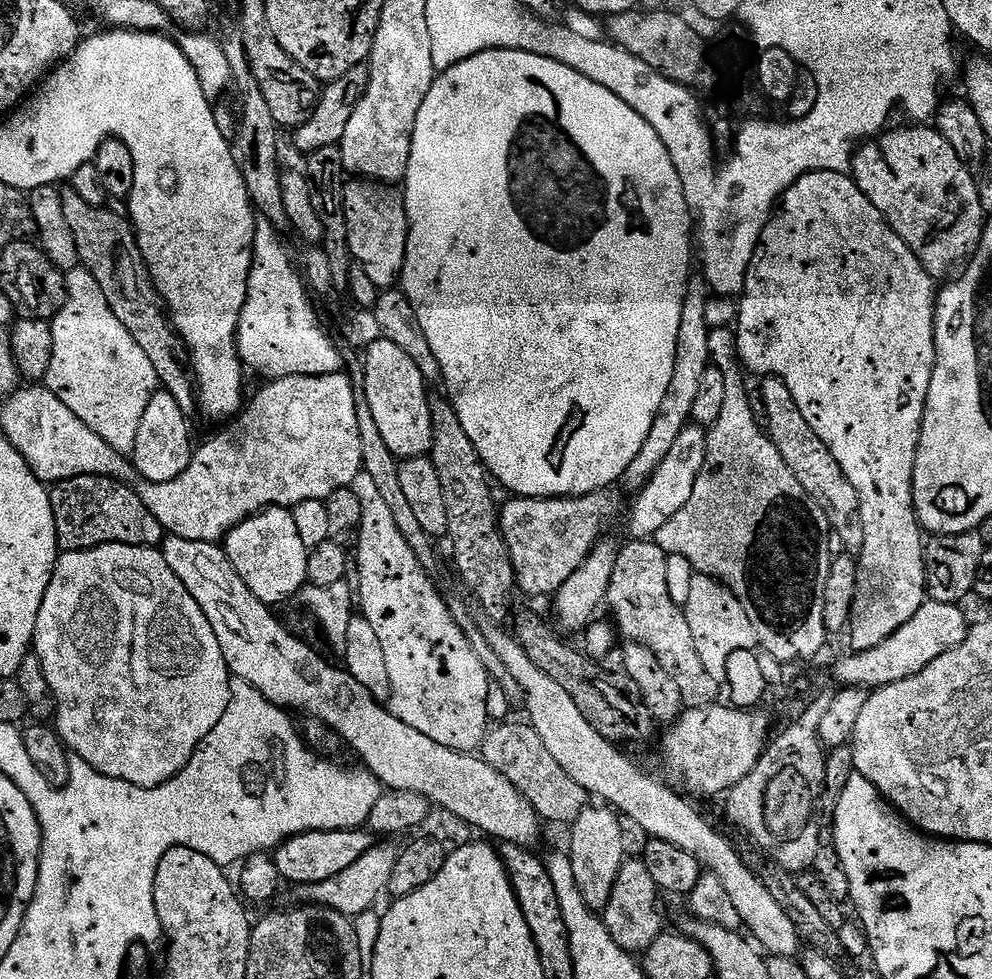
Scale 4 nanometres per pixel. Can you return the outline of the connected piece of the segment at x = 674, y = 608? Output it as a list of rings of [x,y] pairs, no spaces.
[[[636,538],[623,545],[611,575],[606,604],[612,610],[613,621],[621,637],[625,641],[646,646],[658,658],[663,670],[683,694],[685,707],[704,708],[717,703],[722,686],[706,673],[698,650],[694,650],[694,638],[691,637],[683,607],[676,605],[670,597],[666,585],[667,558],[655,541],[646,538]]]

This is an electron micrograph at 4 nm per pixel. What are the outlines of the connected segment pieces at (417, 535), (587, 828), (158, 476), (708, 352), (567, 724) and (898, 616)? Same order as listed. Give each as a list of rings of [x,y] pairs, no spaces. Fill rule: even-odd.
[[[356,364],[347,365],[346,375],[352,381],[354,398],[356,401],[356,413],[358,414],[358,434],[362,438],[362,462],[364,463],[362,471],[370,474],[371,480],[374,481],[381,497],[390,509],[390,515],[393,516],[398,530],[402,533],[402,538],[406,538],[407,545],[414,550],[415,557],[418,558],[419,564],[424,571],[429,574],[436,573],[438,568],[438,556],[434,548],[435,541],[433,537],[422,530],[422,525],[417,521],[416,515],[412,512],[410,502],[406,499],[405,492],[402,491],[402,481],[398,479],[398,470],[400,469],[400,460],[392,453],[390,446],[386,446],[386,441],[382,438],[378,425],[374,422],[374,414],[370,414],[370,402],[364,399],[364,365]]]
[[[589,806],[570,826],[572,841],[566,845],[566,851],[572,869],[574,882],[578,882],[578,890],[582,890],[582,898],[586,898],[586,906],[594,913],[603,913],[606,902],[610,902],[610,894],[614,890],[614,882],[624,865],[624,828],[621,817],[608,806]]]
[[[157,390],[150,398],[146,411],[142,414],[142,423],[138,426],[138,438],[134,442],[130,453],[130,459],[136,465],[140,479],[150,482],[174,482],[186,466],[190,466],[194,443],[188,433],[189,417],[174,402],[174,394],[163,390]]]
[[[693,279],[684,294],[682,322],[678,322],[678,346],[674,350],[674,378],[670,378],[670,386],[662,397],[662,406],[658,406],[658,414],[654,414],[654,426],[650,426],[650,434],[646,434],[646,442],[642,442],[642,450],[638,450],[638,458],[634,458],[634,462],[630,462],[630,466],[624,472],[622,484],[623,487],[629,488],[629,493],[639,492],[650,482],[654,470],[658,470],[658,466],[666,460],[666,454],[670,454],[674,442],[678,442],[678,434],[682,434],[682,430],[689,427],[702,377],[713,363],[714,332],[706,326],[706,306],[709,299],[710,292],[703,279]]]
[[[485,627],[486,640],[522,688],[523,707],[528,710],[530,726],[538,738],[542,738],[546,750],[550,750],[554,762],[558,762],[558,766],[562,766],[562,770],[566,770],[566,774],[570,774],[570,778],[574,778],[574,782],[578,782],[589,797],[596,799],[597,796],[600,799],[597,801],[611,806],[621,817],[629,816],[645,832],[645,837],[674,842],[674,846],[682,846],[682,850],[694,854],[694,858],[698,858],[707,871],[716,875],[718,882],[722,882],[734,910],[738,910],[741,925],[752,931],[751,939],[769,957],[795,957],[801,951],[802,941],[794,922],[790,922],[786,910],[774,902],[770,890],[766,890],[766,886],[762,886],[759,878],[749,870],[742,852],[740,856],[739,850],[722,833],[712,829],[711,822],[692,805],[695,803],[691,799],[685,798],[675,787],[667,788],[662,781],[640,772],[639,766],[624,753],[627,751],[602,738],[602,734],[586,722],[574,698],[570,698],[570,694],[566,694],[566,690],[562,690],[550,674],[542,674],[542,670],[530,662],[515,635],[507,631],[504,633],[500,628],[503,627]]]
[[[808,172],[802,178],[798,178],[798,182],[791,184],[780,197],[780,203],[773,211],[772,219],[765,226],[760,244],[750,262],[744,290],[738,300],[734,333],[736,332],[736,352],[741,360],[739,363],[749,373],[757,372],[757,377],[777,376],[779,380],[786,382],[790,394],[794,394],[794,402],[798,402],[798,410],[802,418],[806,418],[814,434],[818,434],[818,438],[826,442],[830,454],[834,454],[838,466],[842,466],[842,474],[846,474],[846,478],[850,478],[850,486],[858,490],[862,510],[862,530],[866,530],[866,542],[858,557],[857,594],[853,602],[852,619],[846,629],[846,637],[848,636],[849,642],[852,643],[850,646],[852,652],[874,650],[874,646],[886,642],[886,638],[890,638],[894,630],[906,626],[906,622],[910,622],[910,618],[918,614],[926,599],[924,582],[926,536],[921,529],[920,521],[916,518],[912,483],[922,418],[926,410],[926,394],[930,390],[930,378],[934,374],[936,361],[934,326],[938,288],[937,285],[932,284],[935,284],[932,275],[922,266],[922,262],[918,262],[910,246],[906,246],[906,242],[898,238],[898,234],[888,225],[886,218],[882,218],[878,206],[874,206],[874,202],[870,202],[870,198],[866,198],[866,194],[858,190],[856,181],[851,175],[842,172]]]

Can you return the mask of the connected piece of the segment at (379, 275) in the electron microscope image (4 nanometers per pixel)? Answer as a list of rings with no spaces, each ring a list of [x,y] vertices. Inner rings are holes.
[[[352,178],[344,185],[346,222],[349,224],[351,259],[362,266],[380,290],[388,290],[401,279],[408,245],[408,211],[399,187],[379,180]]]

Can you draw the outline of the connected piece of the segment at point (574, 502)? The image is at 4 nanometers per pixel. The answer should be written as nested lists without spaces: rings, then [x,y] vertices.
[[[592,492],[588,496],[551,496],[548,500],[518,496],[508,498],[499,509],[499,529],[504,536],[512,565],[516,571],[516,587],[528,596],[551,597],[586,562],[592,549],[605,535],[604,527],[616,516],[616,504],[604,492]]]

